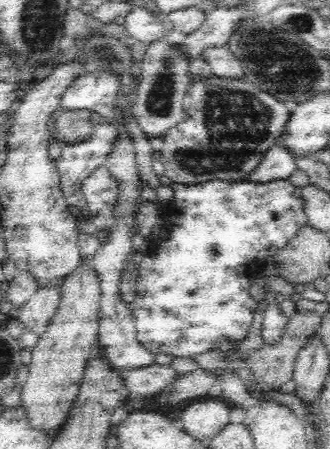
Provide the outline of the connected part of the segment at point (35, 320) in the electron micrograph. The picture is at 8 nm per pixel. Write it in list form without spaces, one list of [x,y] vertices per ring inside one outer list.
[[[40,287],[26,304],[19,307],[17,319],[22,323],[24,329],[35,333],[38,338],[44,335],[52,316],[56,313],[58,303],[60,303],[60,290],[61,287]]]

